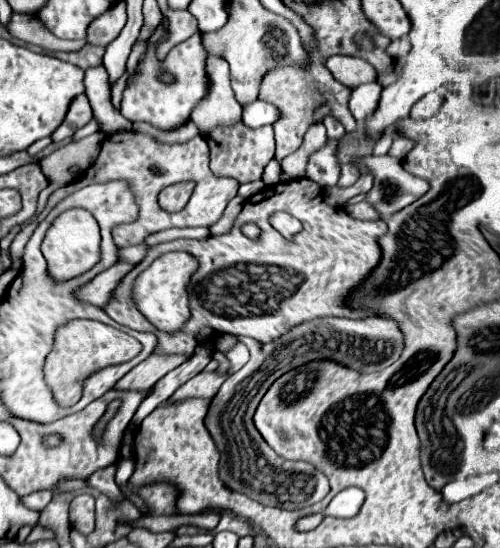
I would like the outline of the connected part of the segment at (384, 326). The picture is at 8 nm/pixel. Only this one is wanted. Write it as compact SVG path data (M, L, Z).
M370 317L360 321L314 319L308 323L302 323L300 327L294 327L292 331L288 331L288 335L282 335L280 339L276 339L276 343L262 345L262 343L256 343L256 339L248 339L248 337L244 337L244 343L248 343L248 349L250 349L250 361L240 371L232 375L202 371L190 381L186 381L180 389L176 389L176 393L170 397L170 403L178 403L184 399L198 399L198 397L212 399L216 395L210 401L210 409L204 423L218 447L226 447L232 443L232 449L218 449L220 453L218 475L226 487L238 493L246 493L248 497L254 497L256 501L272 507L284 507L284 509L310 507L328 495L330 485L326 475L316 471L310 463L280 459L274 453L274 449L270 449L270 445L256 431L252 423L252 415L262 395L278 377L310 361L328 359L360 373L376 373L392 365L404 349L404 335L400 331L400 325L394 319L380 319L380 317Z

